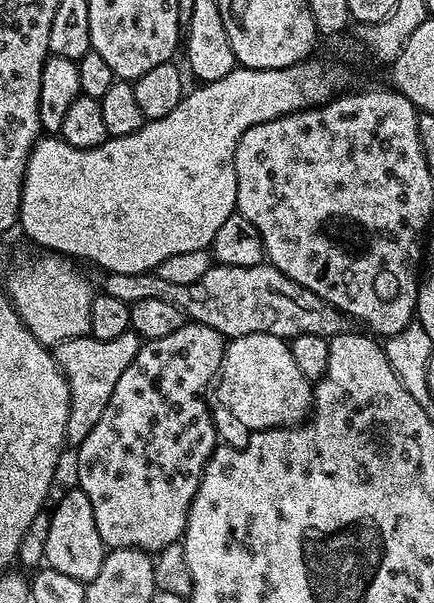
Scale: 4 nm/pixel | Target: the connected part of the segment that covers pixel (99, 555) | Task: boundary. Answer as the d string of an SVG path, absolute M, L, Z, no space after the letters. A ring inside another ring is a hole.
M72 488L50 515L49 540L45 540L43 553L46 565L57 572L65 572L65 576L73 576L73 580L81 580L84 584L92 582L97 572L101 572L105 547L97 532L97 520L93 520L93 504L89 504L89 496L85 496L83 490Z

